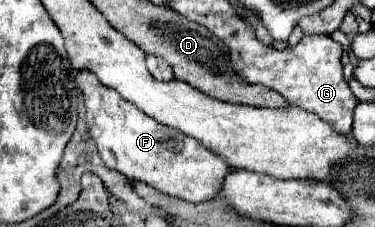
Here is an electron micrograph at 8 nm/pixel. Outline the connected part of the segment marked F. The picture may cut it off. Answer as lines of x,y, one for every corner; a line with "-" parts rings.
76,71
76,87
86,103
86,125
98,153
108,169
120,171
128,179
138,179
150,187
192,203
214,199
226,171
232,171
220,157
206,151
198,141
160,125
132,103
126,103
114,89
104,87
92,71

